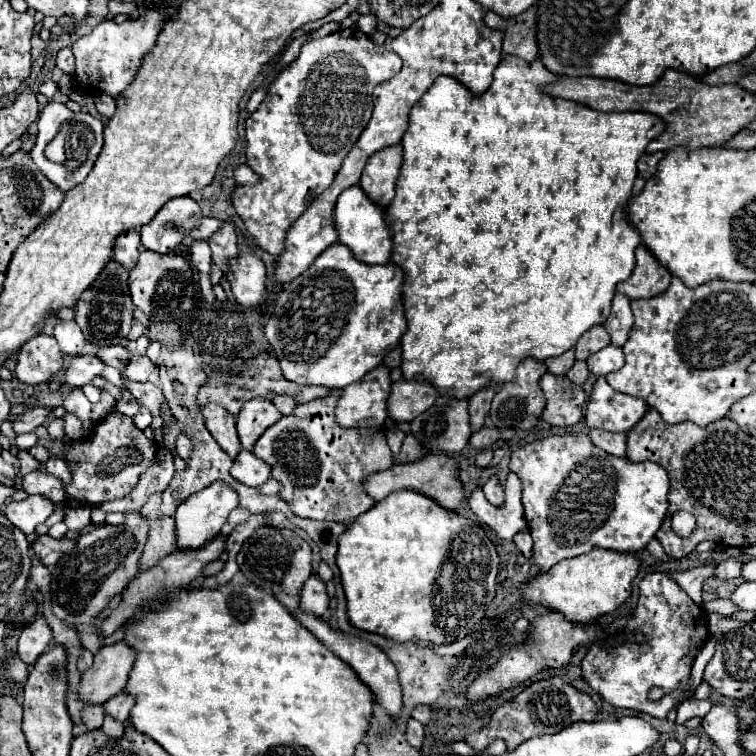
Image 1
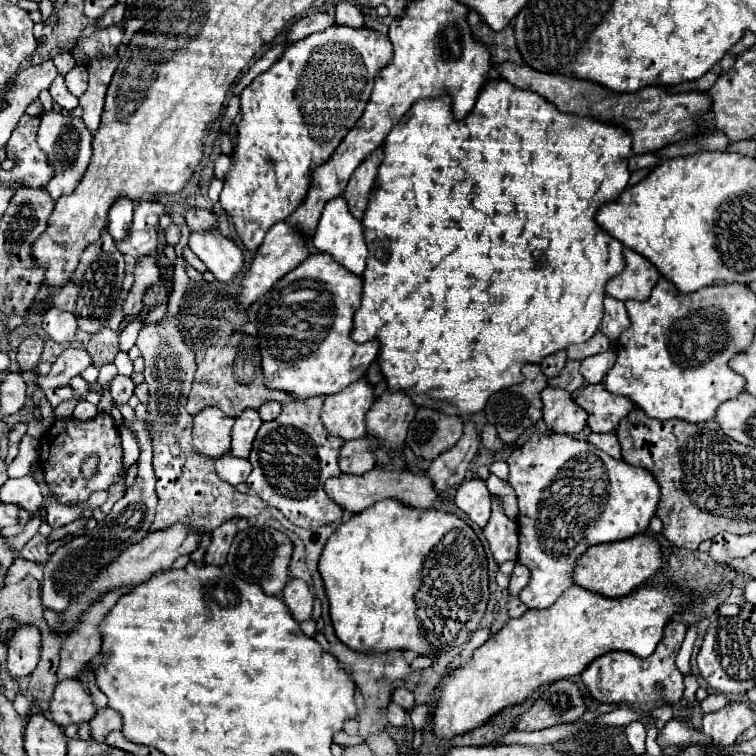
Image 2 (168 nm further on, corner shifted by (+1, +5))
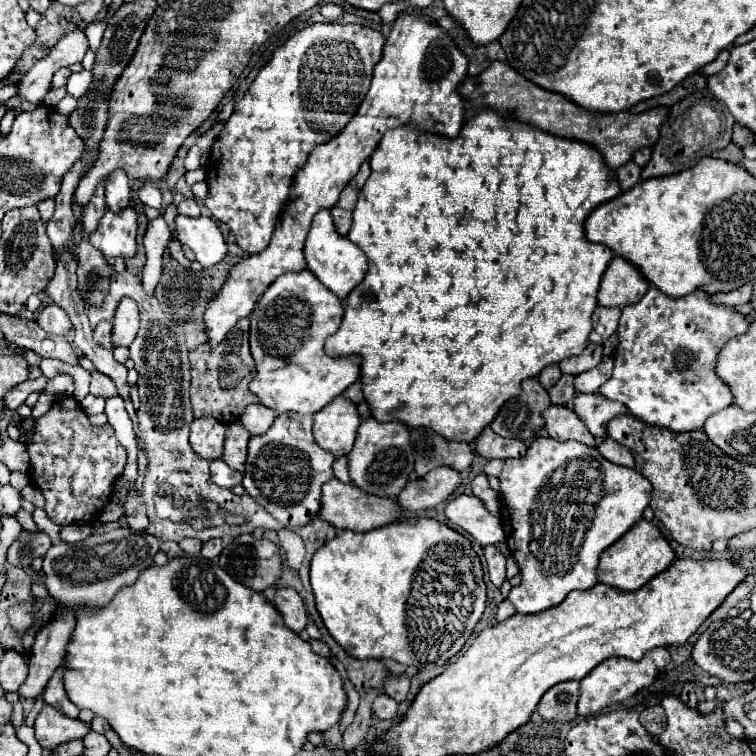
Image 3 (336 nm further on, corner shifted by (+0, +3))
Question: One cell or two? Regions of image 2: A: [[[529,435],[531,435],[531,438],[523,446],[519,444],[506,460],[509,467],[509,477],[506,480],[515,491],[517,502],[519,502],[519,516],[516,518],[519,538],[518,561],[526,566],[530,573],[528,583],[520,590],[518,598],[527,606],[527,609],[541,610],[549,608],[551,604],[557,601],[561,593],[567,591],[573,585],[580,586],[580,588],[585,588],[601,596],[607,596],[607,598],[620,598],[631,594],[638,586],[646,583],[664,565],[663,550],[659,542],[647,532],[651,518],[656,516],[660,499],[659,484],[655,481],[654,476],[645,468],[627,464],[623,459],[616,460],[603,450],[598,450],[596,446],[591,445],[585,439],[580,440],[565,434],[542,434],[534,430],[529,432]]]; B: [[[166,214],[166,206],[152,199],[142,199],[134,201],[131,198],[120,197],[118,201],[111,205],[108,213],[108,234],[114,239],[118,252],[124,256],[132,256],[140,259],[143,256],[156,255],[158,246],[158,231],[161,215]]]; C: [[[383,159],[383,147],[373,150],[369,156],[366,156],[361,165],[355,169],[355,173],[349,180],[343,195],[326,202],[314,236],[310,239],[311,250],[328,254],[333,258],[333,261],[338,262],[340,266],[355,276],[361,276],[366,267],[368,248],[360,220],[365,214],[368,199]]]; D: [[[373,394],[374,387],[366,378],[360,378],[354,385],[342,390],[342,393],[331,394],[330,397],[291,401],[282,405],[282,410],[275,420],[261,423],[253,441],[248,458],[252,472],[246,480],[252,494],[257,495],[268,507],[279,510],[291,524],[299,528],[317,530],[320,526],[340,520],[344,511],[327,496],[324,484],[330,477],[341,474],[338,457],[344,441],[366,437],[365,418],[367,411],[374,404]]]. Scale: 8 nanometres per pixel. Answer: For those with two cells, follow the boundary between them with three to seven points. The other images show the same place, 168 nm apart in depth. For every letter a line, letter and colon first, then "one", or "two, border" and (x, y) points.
A: two, border (646, 532), (620, 540), (616, 539), (591, 545), (575, 562), (572, 571), (574, 584)
B: two, border (134, 203), (126, 236), (114, 241)
C: two, border (341, 197), (346, 202), (350, 213), (359, 221)
D: two, border (324, 397), (319, 412), (322, 425), (331, 434), (344, 440)

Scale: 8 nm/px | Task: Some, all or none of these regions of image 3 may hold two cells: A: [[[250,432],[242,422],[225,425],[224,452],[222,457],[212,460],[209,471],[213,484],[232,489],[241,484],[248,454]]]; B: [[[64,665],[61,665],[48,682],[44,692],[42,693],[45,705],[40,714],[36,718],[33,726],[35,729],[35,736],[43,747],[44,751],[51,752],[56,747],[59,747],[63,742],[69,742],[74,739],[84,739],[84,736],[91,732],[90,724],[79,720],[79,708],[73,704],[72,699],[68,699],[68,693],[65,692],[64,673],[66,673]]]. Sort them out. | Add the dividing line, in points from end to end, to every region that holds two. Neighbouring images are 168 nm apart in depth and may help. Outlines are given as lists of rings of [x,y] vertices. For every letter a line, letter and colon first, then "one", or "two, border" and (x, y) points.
A: two, border (222, 457), (229, 467), (242, 473)
B: two, border (45, 704), (53, 705), (71, 717), (77, 718)

